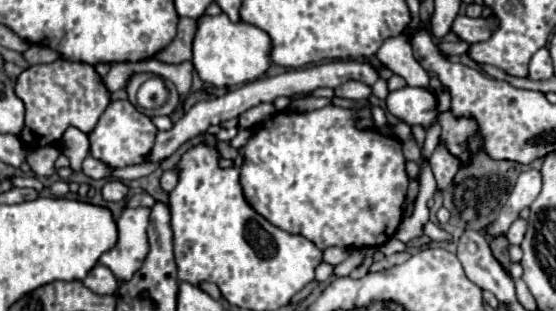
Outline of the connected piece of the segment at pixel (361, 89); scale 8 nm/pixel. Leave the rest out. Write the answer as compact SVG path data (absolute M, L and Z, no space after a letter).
M346 81L340 87L336 87L336 95L344 97L344 99L352 99L352 101L362 101L362 99L368 99L372 95L372 91L362 81Z

